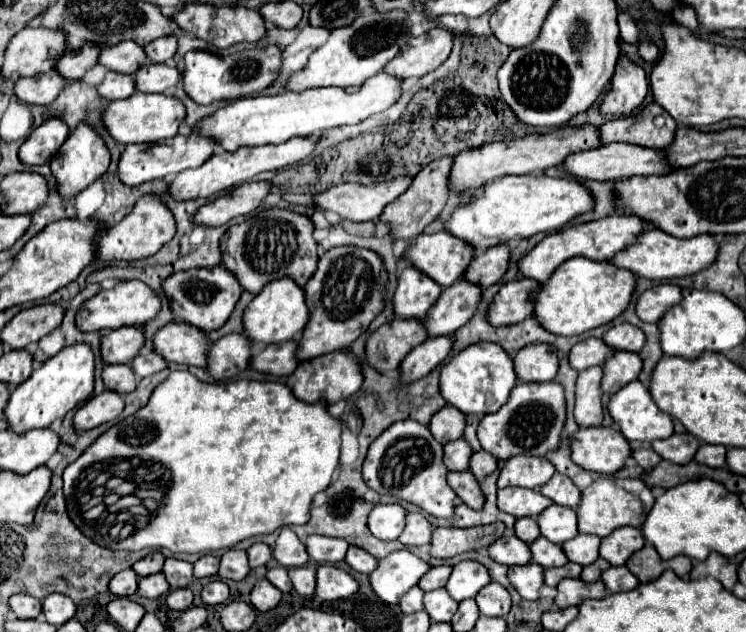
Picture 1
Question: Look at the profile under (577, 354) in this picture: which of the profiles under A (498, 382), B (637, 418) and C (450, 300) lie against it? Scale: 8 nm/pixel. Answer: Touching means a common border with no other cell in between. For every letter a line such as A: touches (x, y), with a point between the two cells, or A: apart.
A: apart
B: apart
C: apart

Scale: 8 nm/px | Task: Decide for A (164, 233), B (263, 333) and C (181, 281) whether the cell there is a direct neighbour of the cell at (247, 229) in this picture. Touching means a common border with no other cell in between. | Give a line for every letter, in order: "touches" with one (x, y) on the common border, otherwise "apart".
A: apart
B: touches (280, 278)
C: touches (234, 276)

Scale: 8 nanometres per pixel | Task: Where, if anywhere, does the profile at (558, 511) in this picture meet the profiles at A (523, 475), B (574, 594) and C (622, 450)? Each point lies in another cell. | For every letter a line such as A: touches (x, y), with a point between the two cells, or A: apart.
A: apart
B: apart
C: apart

